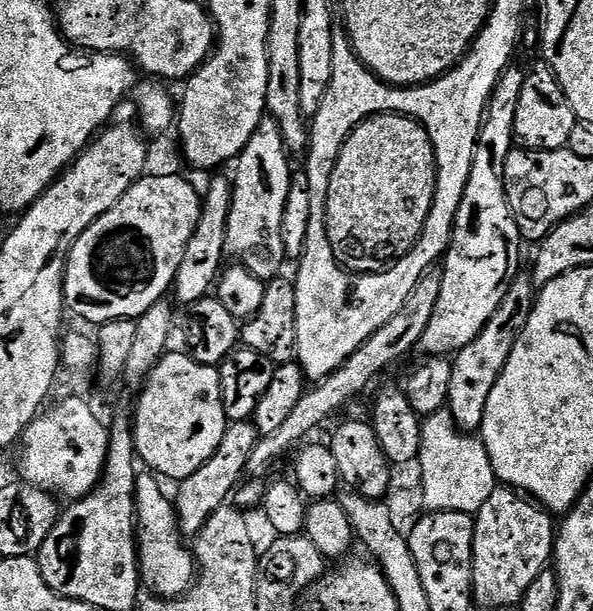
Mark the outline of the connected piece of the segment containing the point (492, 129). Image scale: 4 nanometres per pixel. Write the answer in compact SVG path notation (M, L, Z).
M511 64L507 70L503 70L500 80L494 85L494 94L490 97L490 105L486 107L486 117L482 120L482 130L478 133L476 140L476 152L472 160L472 172L468 172L468 188L464 188L464 200L460 200L460 212L456 212L456 224L454 231L450 237L450 248L444 255L444 261L440 266L440 273L442 276L442 283L440 284L440 300L436 300L436 312L432 312L432 320L428 323L428 328L424 328L424 336L420 343L420 350L423 350L423 355L426 356L453 356L459 350L463 350L468 344L472 344L472 340L476 340L476 336L480 336L480 332L488 324L488 320L492 320L492 316L496 312L496 308L500 308L500 304L504 300L504 296L508 292L512 281L512 273L510 269L513 268L514 262L510 259L510 246L523 245L524 239L520 228L516 224L516 220L510 211L508 204L508 196L504 188L504 164L508 160L510 151L515 145L514 141L514 121L516 120L516 104L520 100L520 92L524 88L524 80L526 79L527 71L517 70L517 65Z

